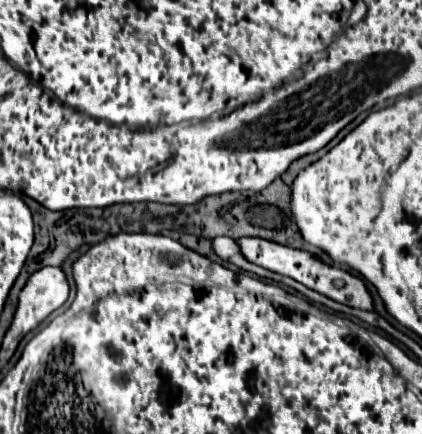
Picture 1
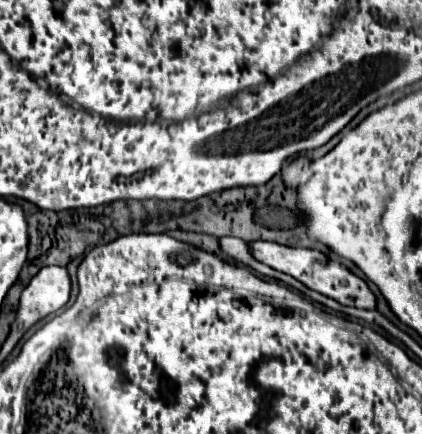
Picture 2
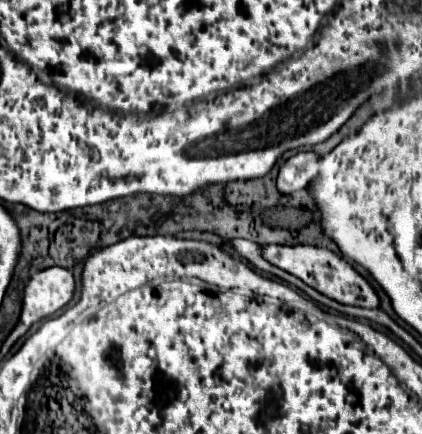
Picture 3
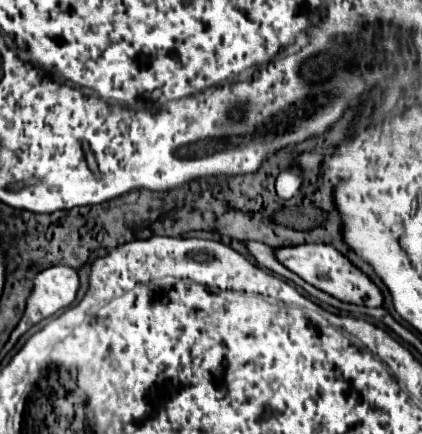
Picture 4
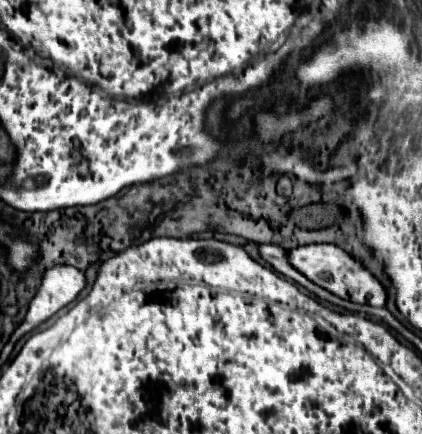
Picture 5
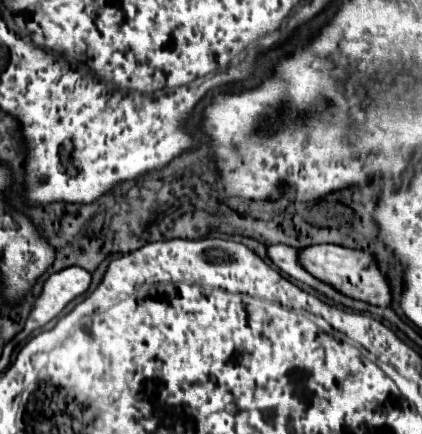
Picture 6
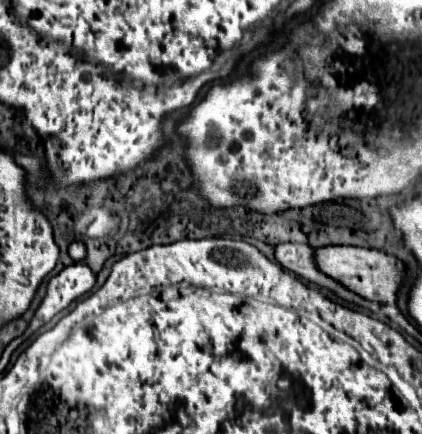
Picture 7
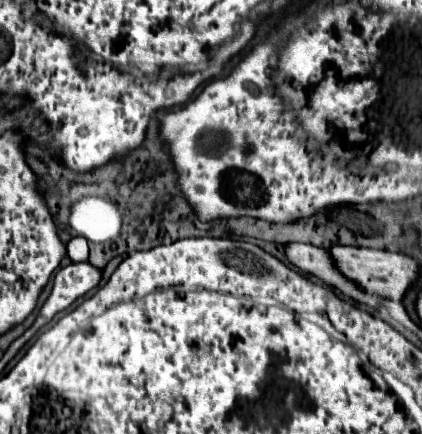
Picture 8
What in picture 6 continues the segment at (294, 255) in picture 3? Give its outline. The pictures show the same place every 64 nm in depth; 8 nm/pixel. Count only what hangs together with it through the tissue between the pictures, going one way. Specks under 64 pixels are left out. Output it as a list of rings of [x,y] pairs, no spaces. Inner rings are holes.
[[[320,244],[320,246],[304,248],[300,254],[300,260],[312,276],[316,276],[318,280],[324,280],[326,284],[332,284],[336,290],[346,292],[356,300],[362,300],[374,306],[388,306],[392,300],[386,274],[380,270],[376,258],[364,250],[344,248],[336,244]]]

